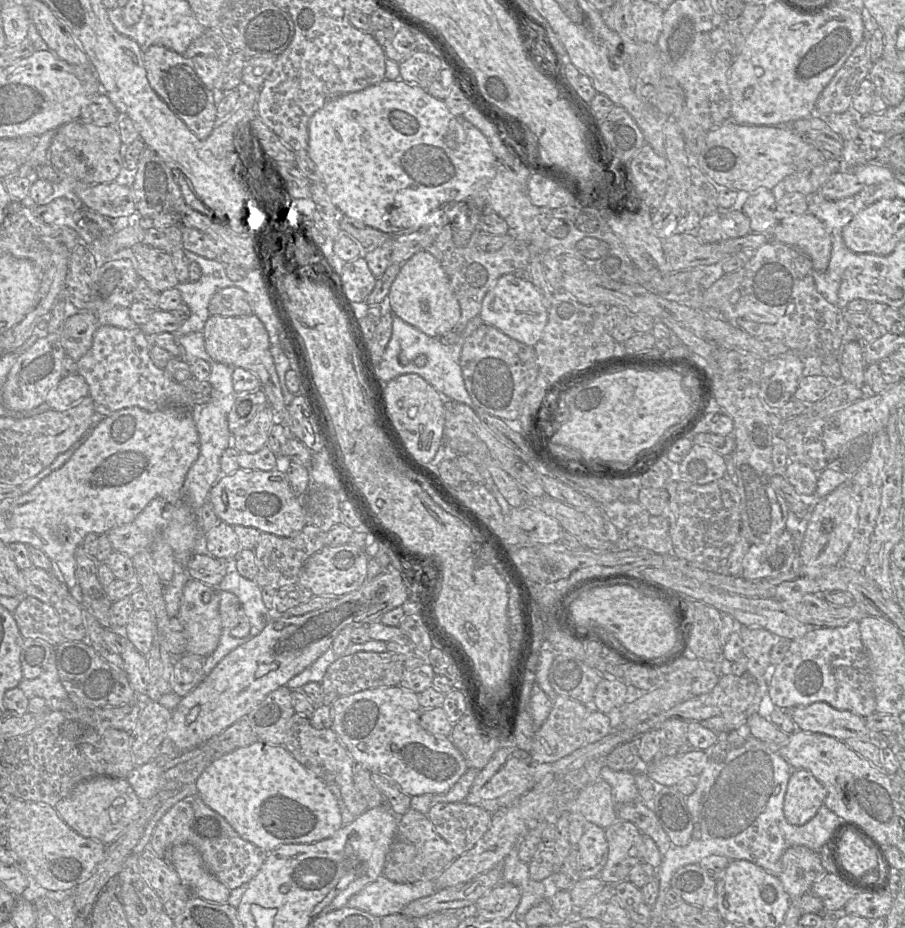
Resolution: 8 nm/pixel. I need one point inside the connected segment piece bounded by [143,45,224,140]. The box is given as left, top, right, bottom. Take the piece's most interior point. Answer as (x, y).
(172, 76)

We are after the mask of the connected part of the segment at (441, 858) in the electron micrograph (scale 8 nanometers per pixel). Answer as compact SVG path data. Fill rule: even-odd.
M414 809L398 816L397 830L388 851L382 876L396 883L433 881L456 858L451 846L436 832L427 815Z

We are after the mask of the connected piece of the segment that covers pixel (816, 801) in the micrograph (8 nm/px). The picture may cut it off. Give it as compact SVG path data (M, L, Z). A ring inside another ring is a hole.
M793 769L783 801L786 820L794 826L804 825L816 815L825 797L825 788L809 771Z

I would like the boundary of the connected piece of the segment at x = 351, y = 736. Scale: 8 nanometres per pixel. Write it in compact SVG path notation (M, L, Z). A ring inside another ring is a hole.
M399 685L343 696L330 706L331 729L352 760L370 773L390 777L411 797L445 793L469 769L449 737L434 736L420 726L418 695Z

